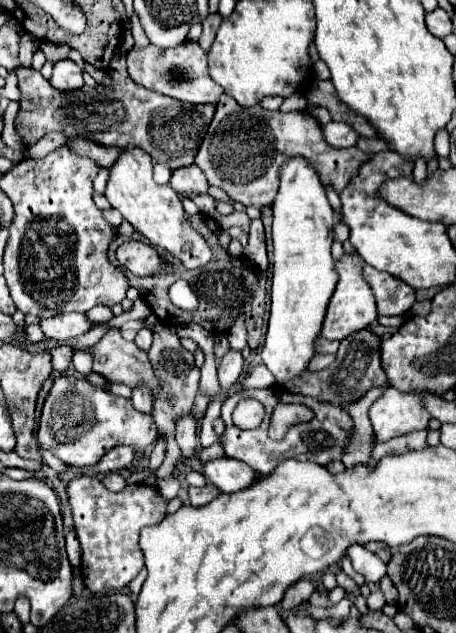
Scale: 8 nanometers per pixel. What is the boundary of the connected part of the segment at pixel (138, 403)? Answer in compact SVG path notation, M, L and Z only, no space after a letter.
M136 387L134 389L134 397L132 397L132 403L138 411L146 413L146 415L152 415L152 399L148 397L148 393L144 393L144 389Z

